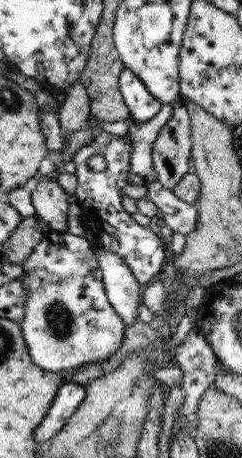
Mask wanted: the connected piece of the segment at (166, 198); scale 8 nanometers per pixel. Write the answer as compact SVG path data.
M160 180L148 184L147 190L148 199L162 212L162 220L167 225L167 234L178 232L182 236L188 236L192 230L196 230L198 209L195 205L180 200Z

